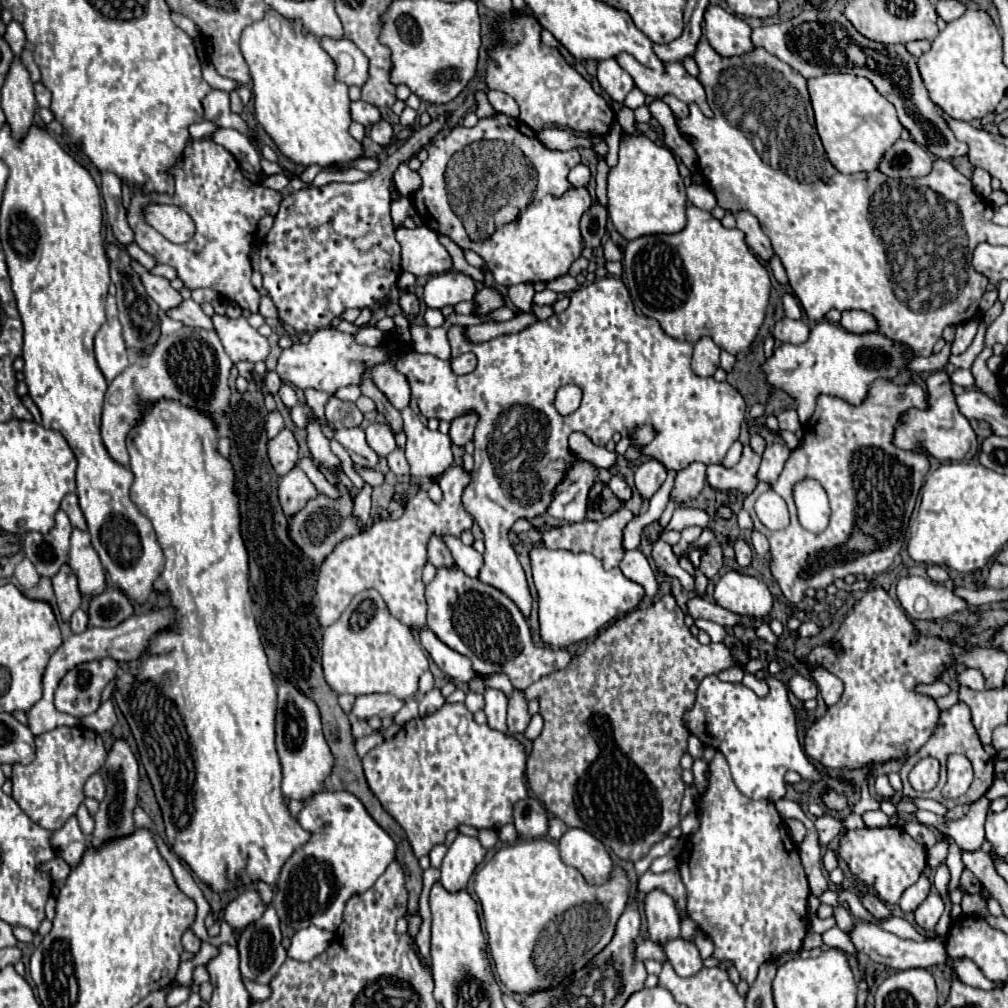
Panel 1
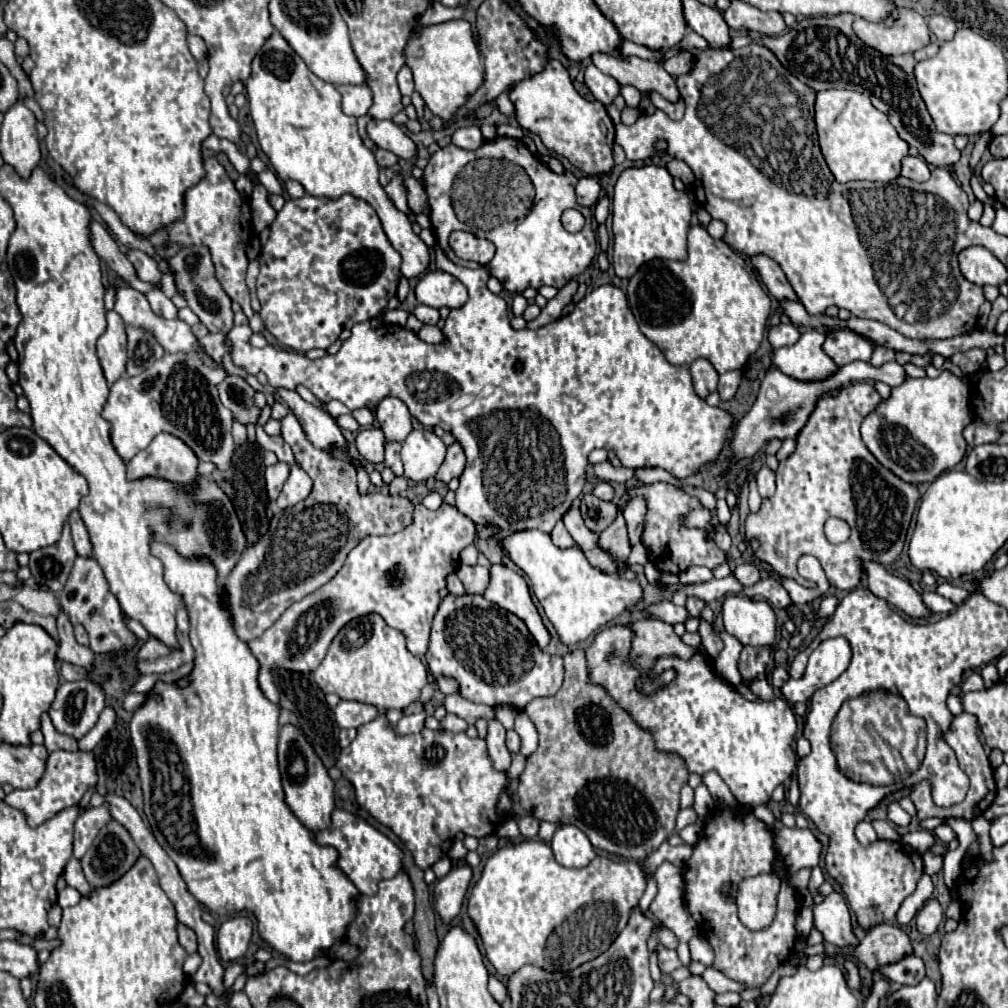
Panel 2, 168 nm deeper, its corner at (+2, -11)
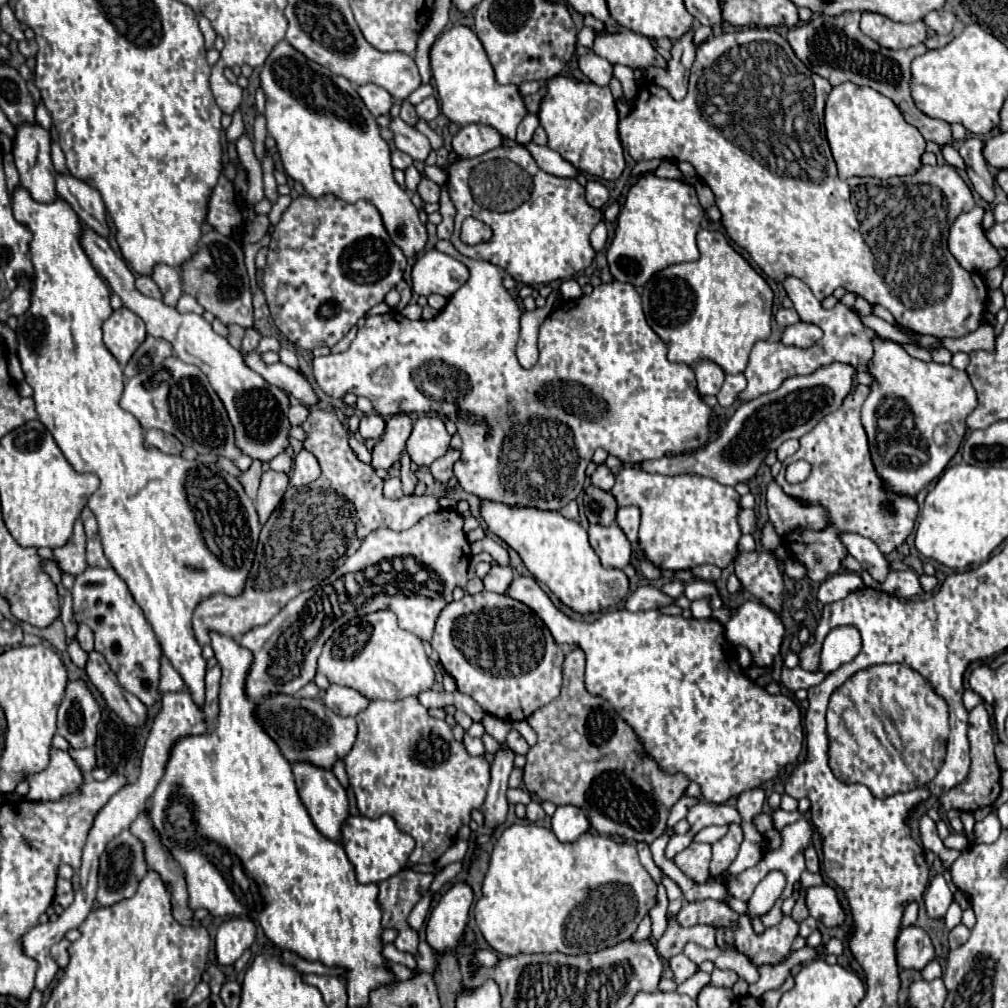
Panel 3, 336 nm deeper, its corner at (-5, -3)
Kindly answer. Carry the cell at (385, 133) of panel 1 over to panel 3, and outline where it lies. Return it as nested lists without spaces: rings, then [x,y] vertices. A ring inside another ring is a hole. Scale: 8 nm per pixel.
[[[397,149],[391,153],[391,159],[393,159],[393,167],[401,169],[401,171],[405,171],[409,165],[413,165],[413,159],[407,153],[397,151]]]

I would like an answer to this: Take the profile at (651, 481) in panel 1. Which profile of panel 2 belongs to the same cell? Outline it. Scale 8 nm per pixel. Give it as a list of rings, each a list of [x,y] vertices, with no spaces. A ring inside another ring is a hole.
[[[634,497],[624,507],[624,519],[628,523],[628,535],[630,535],[630,543],[632,545],[642,539],[646,511],[648,511],[648,507],[646,507],[646,499],[644,497]]]

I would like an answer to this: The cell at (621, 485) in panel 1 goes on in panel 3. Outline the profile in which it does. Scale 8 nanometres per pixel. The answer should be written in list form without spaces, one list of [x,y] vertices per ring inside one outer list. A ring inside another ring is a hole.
[[[599,465],[599,467],[595,469],[595,473],[591,475],[591,483],[593,483],[595,487],[599,487],[599,489],[609,491],[609,489],[613,487],[613,483],[615,483],[615,475],[607,469],[607,465]]]

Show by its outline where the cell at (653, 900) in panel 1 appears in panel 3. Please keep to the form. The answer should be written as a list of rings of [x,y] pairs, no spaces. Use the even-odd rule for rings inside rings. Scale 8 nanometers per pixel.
[[[683,953],[681,955],[675,955],[671,961],[669,961],[669,967],[671,967],[671,971],[673,971],[673,979],[677,981],[677,983],[683,983],[685,979],[689,979],[689,977],[693,977],[695,973],[697,973],[697,963],[693,963],[691,959],[687,959]]]

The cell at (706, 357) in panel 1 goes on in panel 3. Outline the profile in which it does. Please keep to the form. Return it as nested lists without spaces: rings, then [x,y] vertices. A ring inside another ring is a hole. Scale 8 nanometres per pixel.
[[[699,361],[695,365],[695,377],[697,377],[697,391],[701,395],[717,395],[723,385],[725,373],[713,361]]]

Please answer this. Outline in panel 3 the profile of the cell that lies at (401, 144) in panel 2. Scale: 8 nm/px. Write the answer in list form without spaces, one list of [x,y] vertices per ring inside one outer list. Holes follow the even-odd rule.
[[[399,117],[391,119],[391,131],[395,135],[395,147],[413,157],[415,161],[425,161],[431,145],[423,133],[419,133],[415,127],[403,123]]]

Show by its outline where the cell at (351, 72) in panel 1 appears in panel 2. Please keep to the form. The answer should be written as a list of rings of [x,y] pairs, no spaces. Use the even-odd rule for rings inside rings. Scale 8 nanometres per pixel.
[[[336,85],[336,89],[342,95],[344,113],[354,117],[366,115],[372,105],[372,91],[366,85]]]

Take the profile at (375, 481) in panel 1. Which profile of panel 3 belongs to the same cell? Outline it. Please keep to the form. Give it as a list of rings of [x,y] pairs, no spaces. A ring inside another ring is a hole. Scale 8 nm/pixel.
[[[403,413],[393,415],[387,421],[385,433],[371,449],[371,465],[375,469],[379,469],[379,467],[391,469],[391,465],[401,459],[401,453],[411,435],[411,429],[413,429],[413,421],[407,415],[403,415]]]

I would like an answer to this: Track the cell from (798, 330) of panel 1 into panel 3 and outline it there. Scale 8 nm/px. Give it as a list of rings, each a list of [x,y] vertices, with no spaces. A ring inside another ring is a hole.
[[[781,307],[781,309],[775,313],[775,321],[777,321],[777,325],[779,325],[781,329],[785,329],[787,325],[797,323],[797,321],[799,321],[799,315],[797,315],[795,309],[785,309],[785,307]]]

